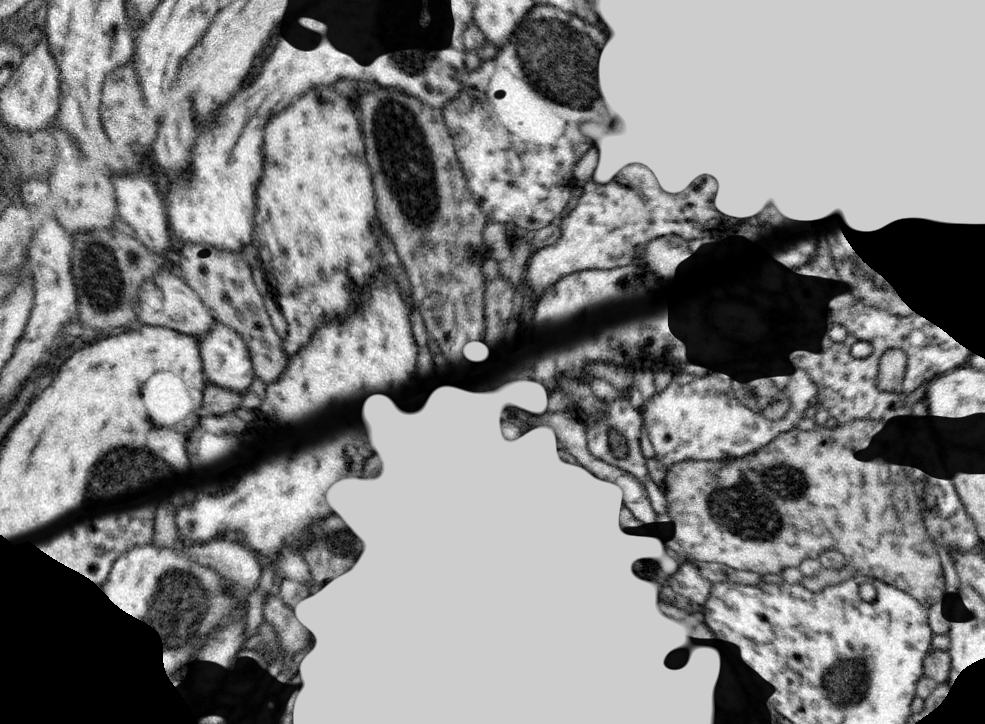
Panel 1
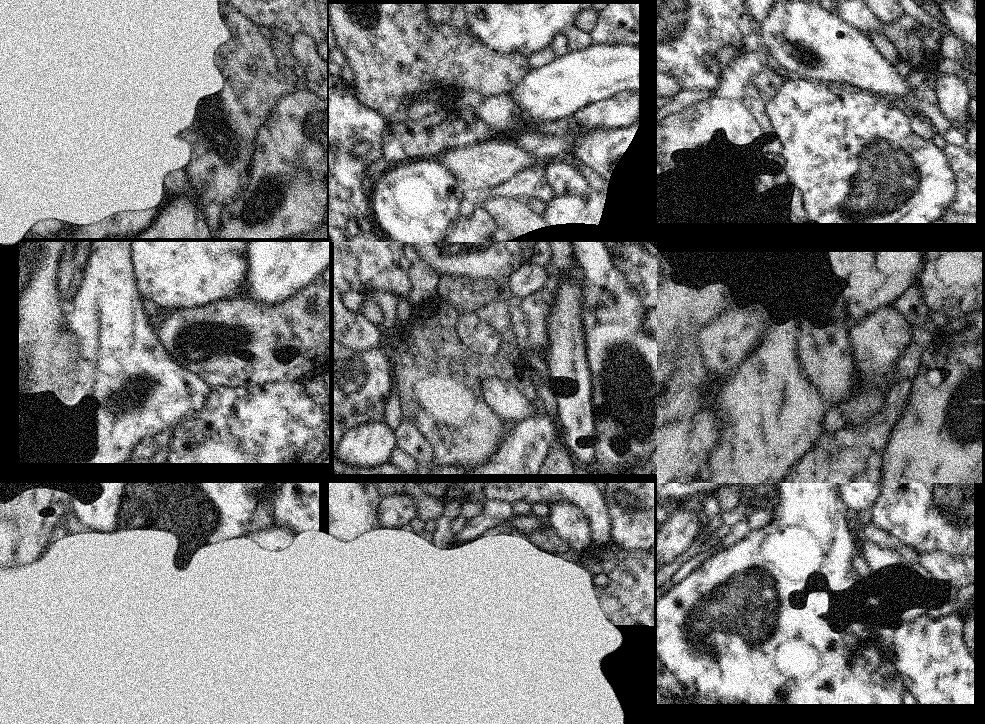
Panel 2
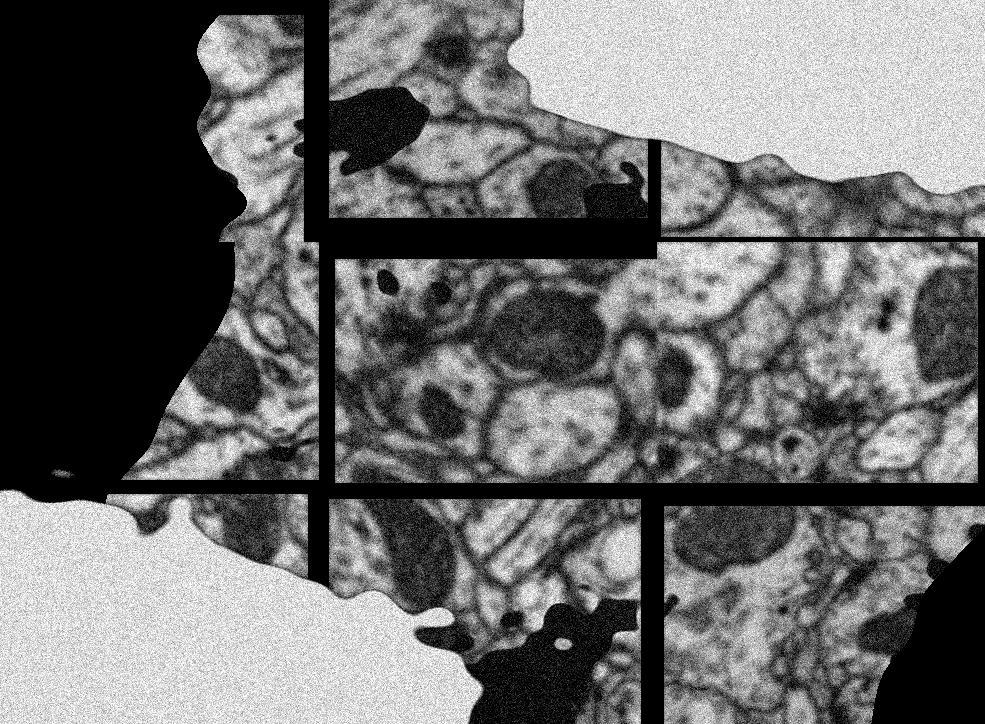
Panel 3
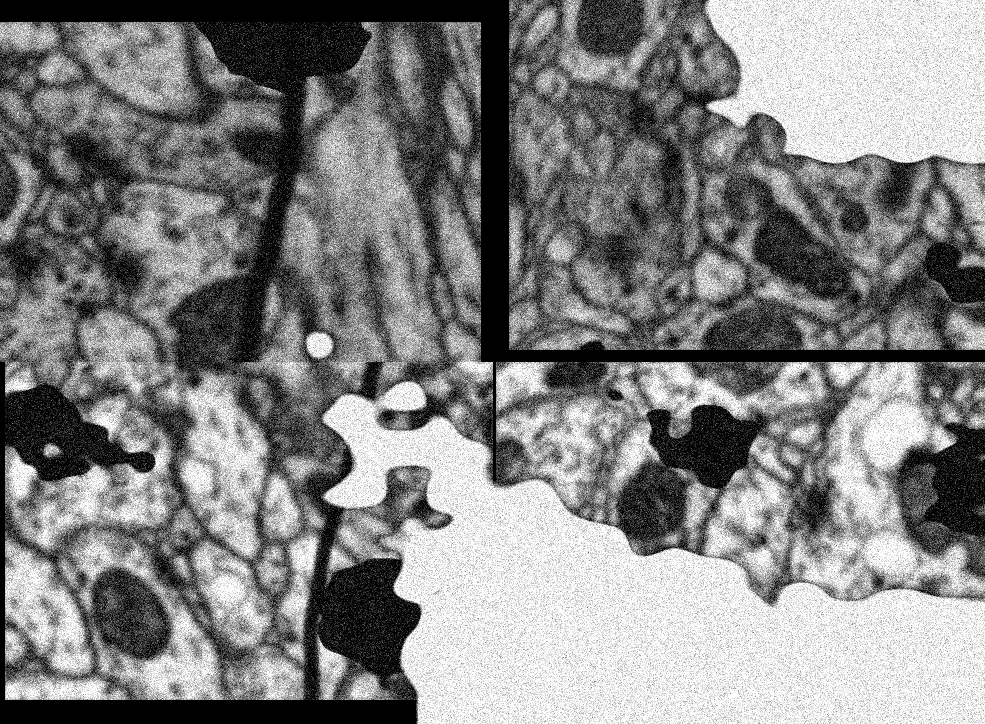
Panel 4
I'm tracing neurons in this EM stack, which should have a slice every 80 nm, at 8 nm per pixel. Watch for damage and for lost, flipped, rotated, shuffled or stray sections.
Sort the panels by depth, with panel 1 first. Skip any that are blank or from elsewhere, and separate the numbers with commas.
1, 2, 4, 3

